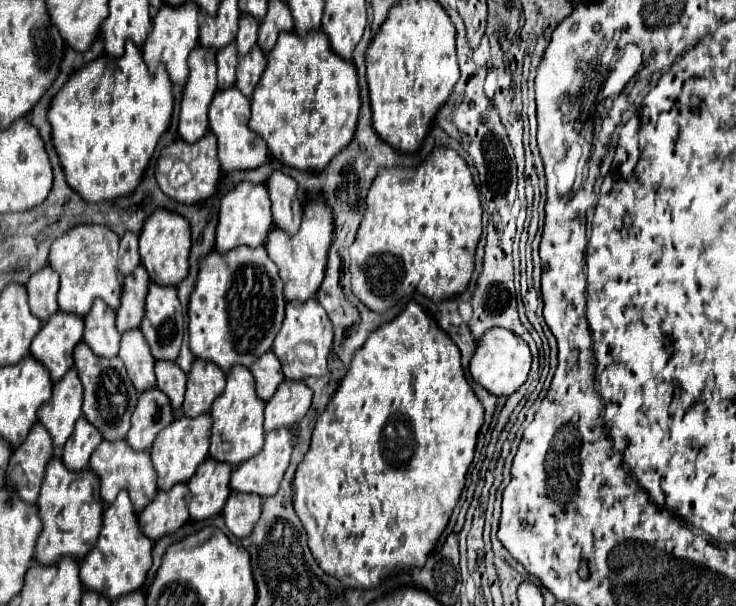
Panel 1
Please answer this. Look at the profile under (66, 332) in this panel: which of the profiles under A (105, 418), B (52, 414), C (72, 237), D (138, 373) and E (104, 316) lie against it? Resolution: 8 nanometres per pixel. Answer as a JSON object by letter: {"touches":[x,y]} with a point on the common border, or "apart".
{"A":{"touches":[73,350]},"B":{"touches":[63,375]},"C":{"touches":[70,313]},"D":"apart","E":{"touches":[83,328]}}

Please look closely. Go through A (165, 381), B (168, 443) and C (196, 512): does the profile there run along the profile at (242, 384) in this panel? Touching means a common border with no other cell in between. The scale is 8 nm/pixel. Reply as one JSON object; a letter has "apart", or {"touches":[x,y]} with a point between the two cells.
{"A":"apart","B":{"touches":[210,433]},"C":{"touches":[221,460]}}

